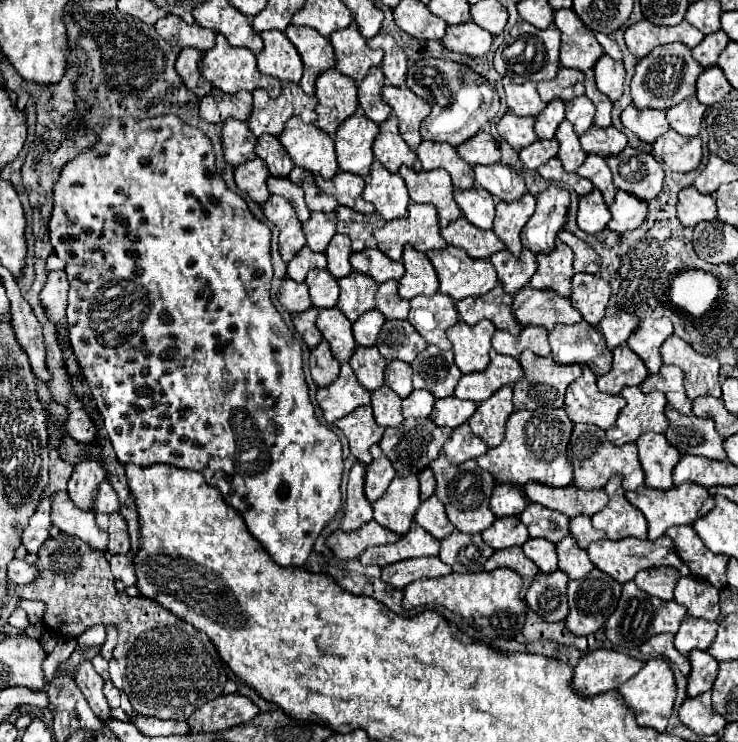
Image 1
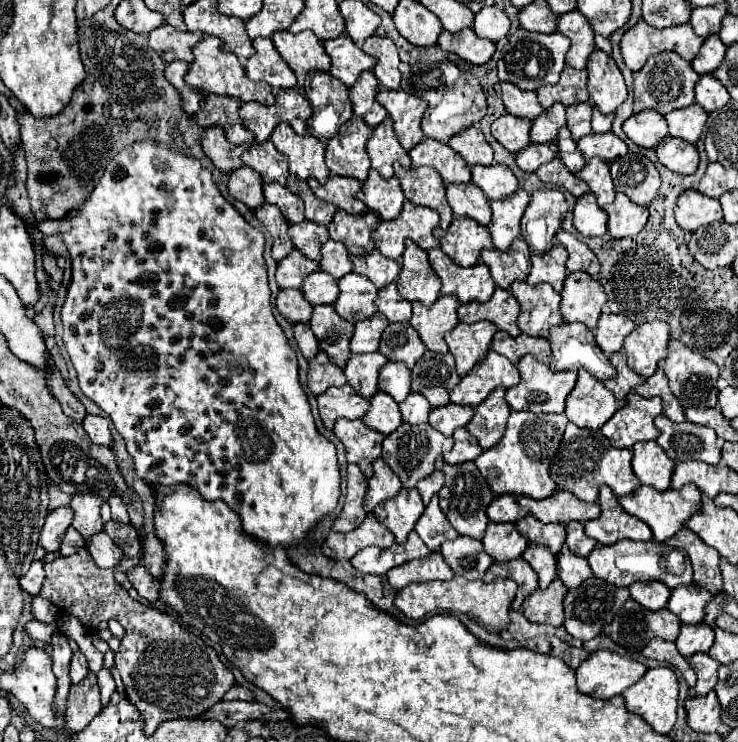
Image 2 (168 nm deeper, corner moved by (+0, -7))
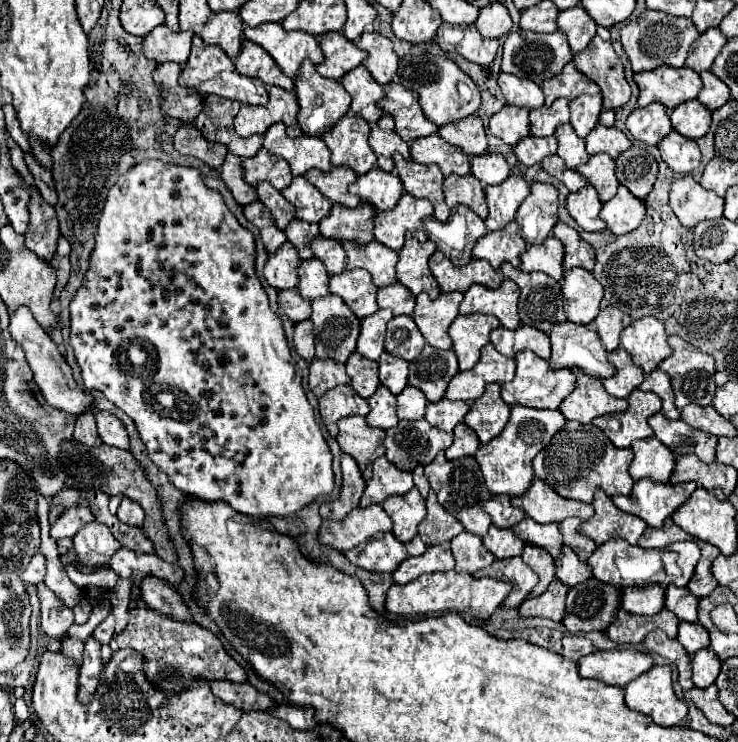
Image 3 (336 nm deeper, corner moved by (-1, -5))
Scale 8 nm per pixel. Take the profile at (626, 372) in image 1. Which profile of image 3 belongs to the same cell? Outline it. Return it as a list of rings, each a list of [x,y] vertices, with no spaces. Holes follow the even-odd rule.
[[[617,347],[615,351],[611,351],[607,359],[615,367],[615,375],[609,379],[603,379],[605,389],[615,397],[629,397],[629,393],[637,389],[639,383],[645,379],[643,369],[631,361],[631,355],[623,347]]]

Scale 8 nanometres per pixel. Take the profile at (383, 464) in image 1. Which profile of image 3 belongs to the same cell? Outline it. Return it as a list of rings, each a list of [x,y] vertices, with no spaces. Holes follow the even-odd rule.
[[[379,457],[373,463],[373,477],[363,491],[361,507],[383,503],[387,497],[403,495],[411,489],[413,489],[411,471],[401,471],[393,463],[389,463],[385,457]]]

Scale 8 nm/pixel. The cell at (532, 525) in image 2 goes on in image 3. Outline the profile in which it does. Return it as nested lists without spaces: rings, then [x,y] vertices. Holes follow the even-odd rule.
[[[525,517],[521,523],[517,523],[517,525],[513,527],[513,531],[515,531],[515,535],[519,535],[519,539],[523,539],[525,543],[547,549],[555,559],[559,557],[561,547],[563,547],[563,539],[561,539],[559,527],[557,527],[555,523],[541,525],[541,523],[533,521],[531,517]]]

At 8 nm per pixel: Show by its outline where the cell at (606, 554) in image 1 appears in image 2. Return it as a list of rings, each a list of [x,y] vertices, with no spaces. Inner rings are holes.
[[[622,539],[608,547],[602,545],[602,547],[596,547],[588,555],[588,563],[596,577],[610,581],[612,585],[618,585],[618,587],[628,587],[636,581],[664,581],[668,587],[692,583],[692,567],[690,567],[686,551],[674,549],[664,543],[656,543],[656,541],[642,543],[642,541]]]

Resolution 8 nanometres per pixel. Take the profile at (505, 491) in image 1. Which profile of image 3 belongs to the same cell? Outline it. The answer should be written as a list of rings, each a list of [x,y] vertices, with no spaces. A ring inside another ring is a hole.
[[[493,495],[493,497],[485,503],[483,509],[485,509],[485,513],[491,515],[493,525],[503,527],[503,529],[509,529],[509,527],[517,525],[517,523],[525,517],[525,511],[523,511],[523,509],[511,505],[509,495]]]

